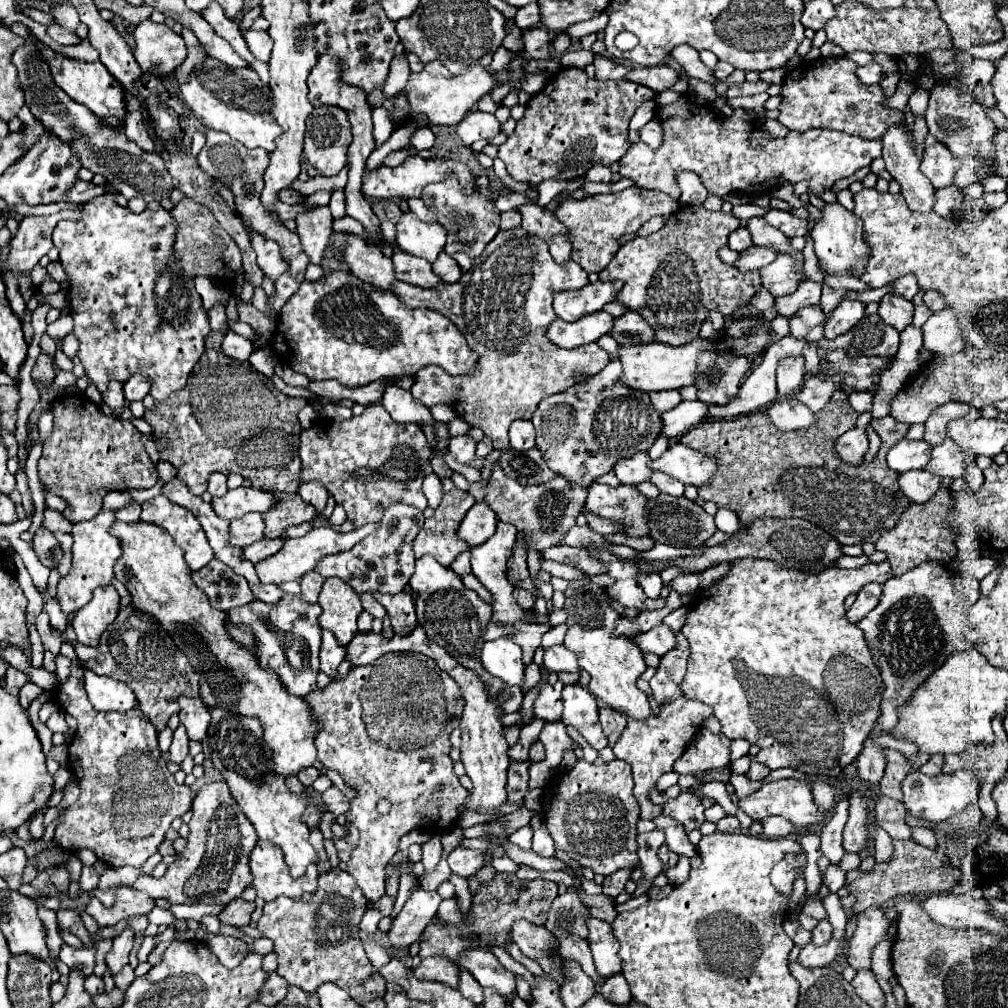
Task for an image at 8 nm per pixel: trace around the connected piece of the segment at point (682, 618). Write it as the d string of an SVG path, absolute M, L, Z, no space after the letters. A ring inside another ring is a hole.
M685 607L678 608L667 615L663 620L663 623L669 626L674 633L677 633L685 624L687 612L688 610Z

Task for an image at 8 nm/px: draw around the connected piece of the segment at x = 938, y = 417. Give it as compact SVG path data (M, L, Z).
M947 402L939 408L933 410L931 418L927 418L925 422L925 434L923 434L923 440L929 442L931 446L937 446L939 442L945 440L945 428L947 428L947 422L955 420L955 418L961 418L961 416L967 416L969 418L979 418L979 410L975 410L973 406L967 406L963 402Z

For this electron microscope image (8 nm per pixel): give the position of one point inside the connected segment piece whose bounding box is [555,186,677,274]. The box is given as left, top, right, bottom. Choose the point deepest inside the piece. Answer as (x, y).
(594, 223)

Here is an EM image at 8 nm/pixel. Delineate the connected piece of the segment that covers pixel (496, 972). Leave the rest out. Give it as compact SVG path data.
M465 950L457 964L461 968L467 968L475 980L481 986L489 986L493 988L497 994L501 994L507 1002L513 1000L513 996L517 994L517 984L515 984L515 976L513 972L505 970L501 966L501 962L491 954L491 952L483 952L483 950Z

